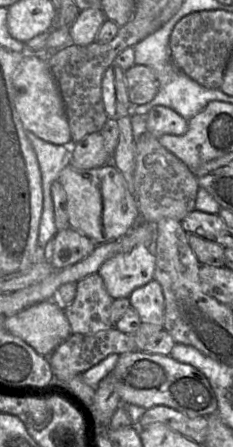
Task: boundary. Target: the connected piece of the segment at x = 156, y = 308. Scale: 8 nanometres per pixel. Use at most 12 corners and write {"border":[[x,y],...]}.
{"border":[[153,279],[129,296],[142,323],[164,325],[165,301]]}

